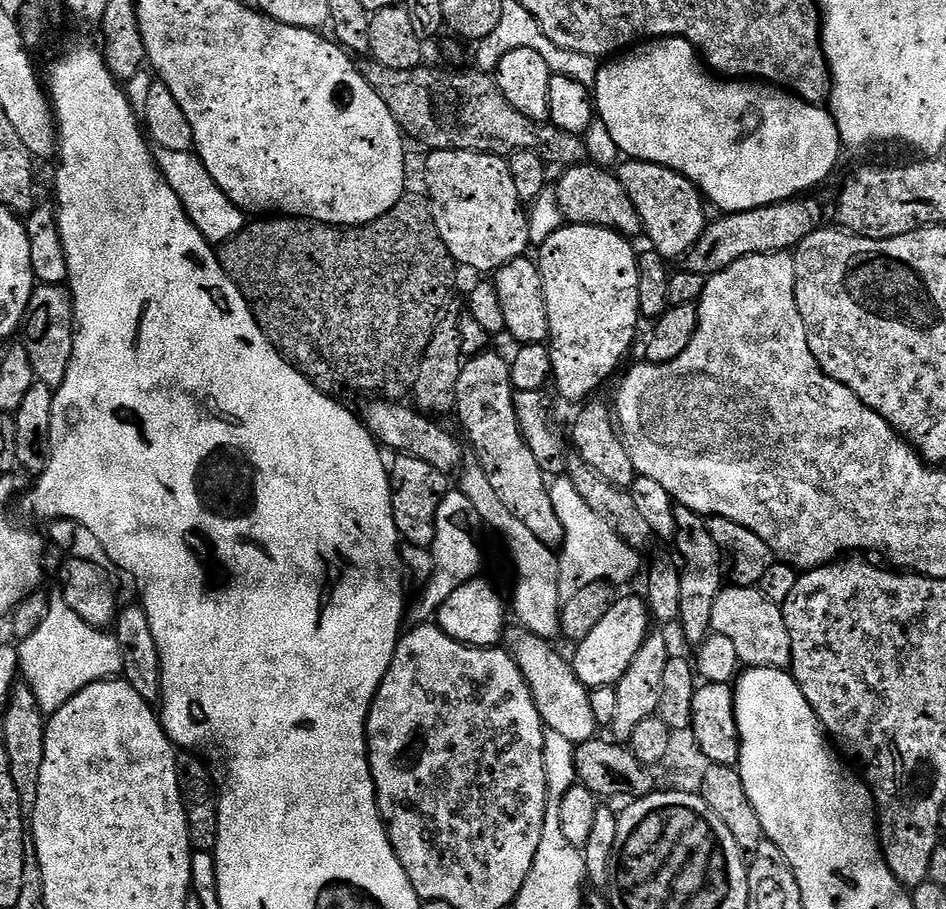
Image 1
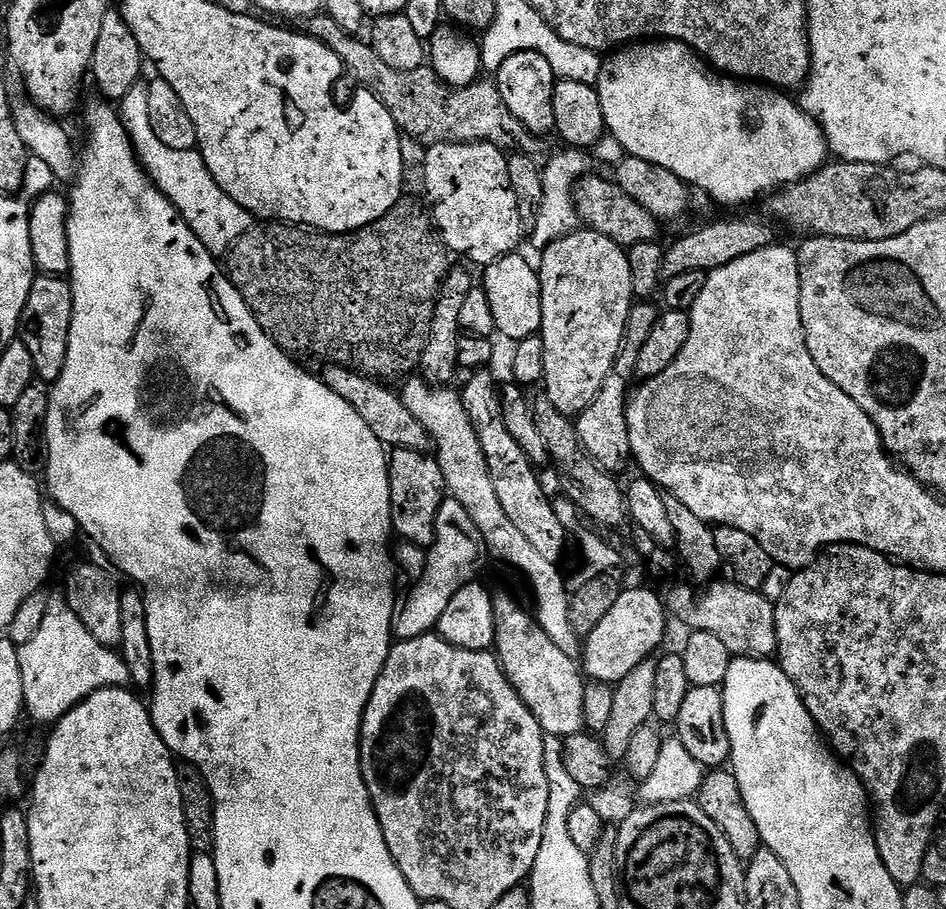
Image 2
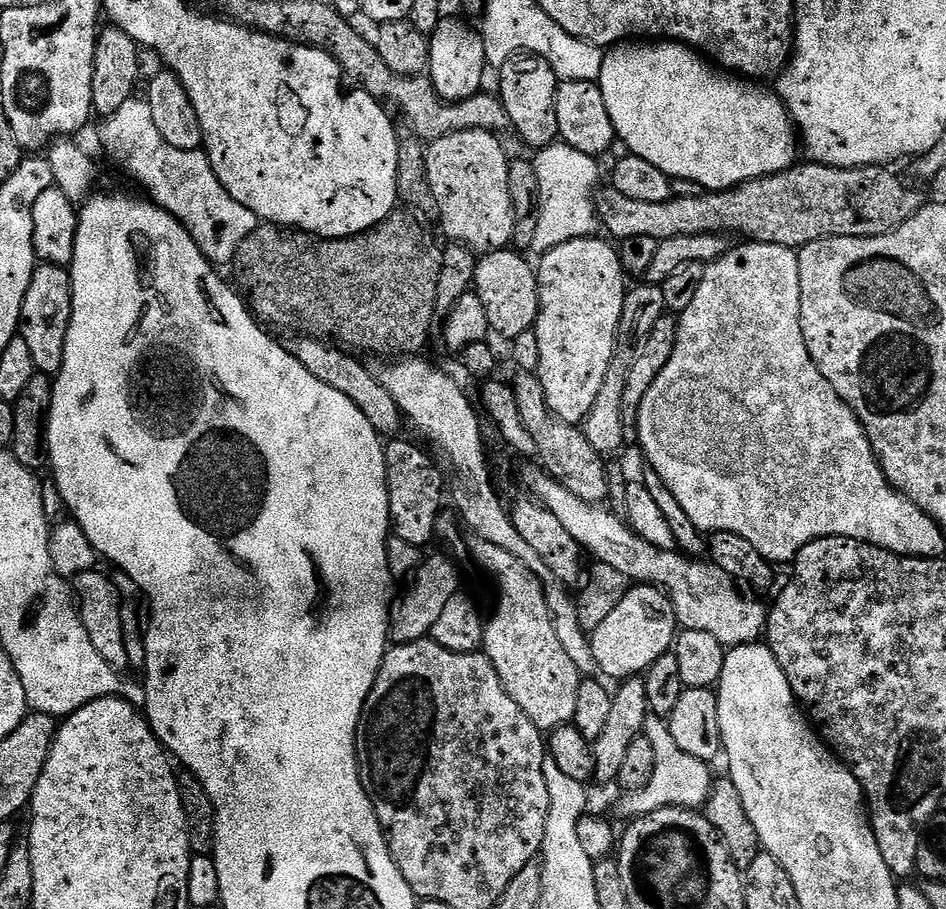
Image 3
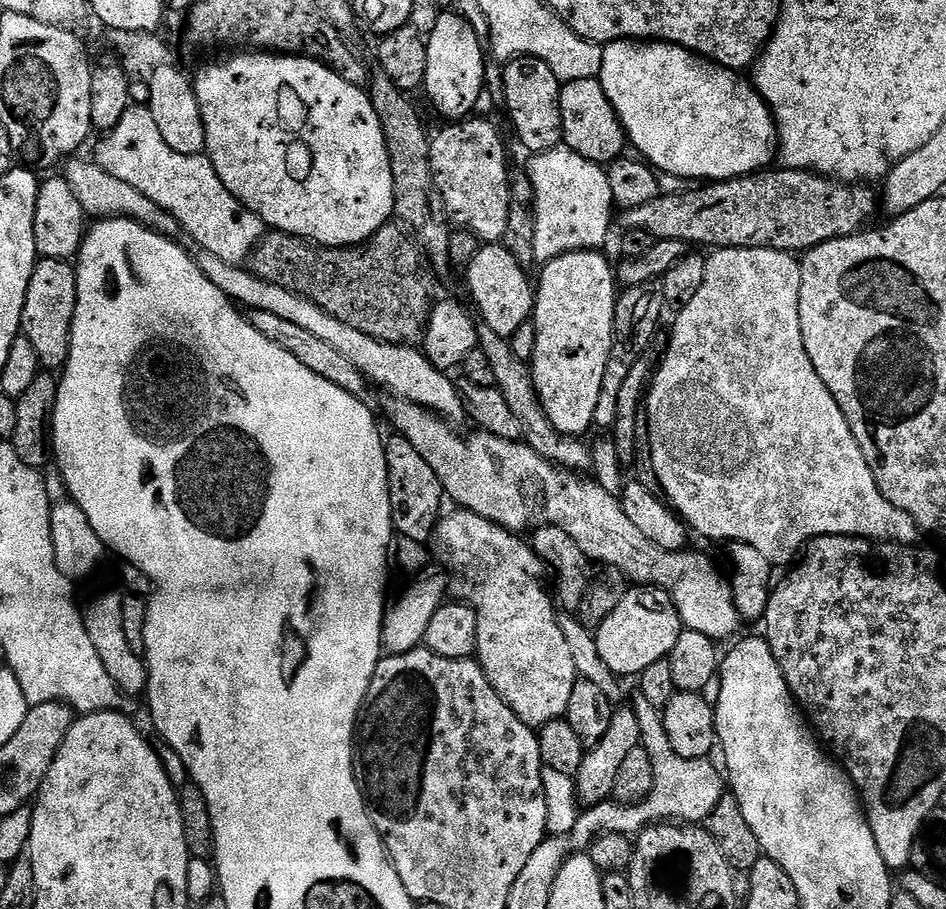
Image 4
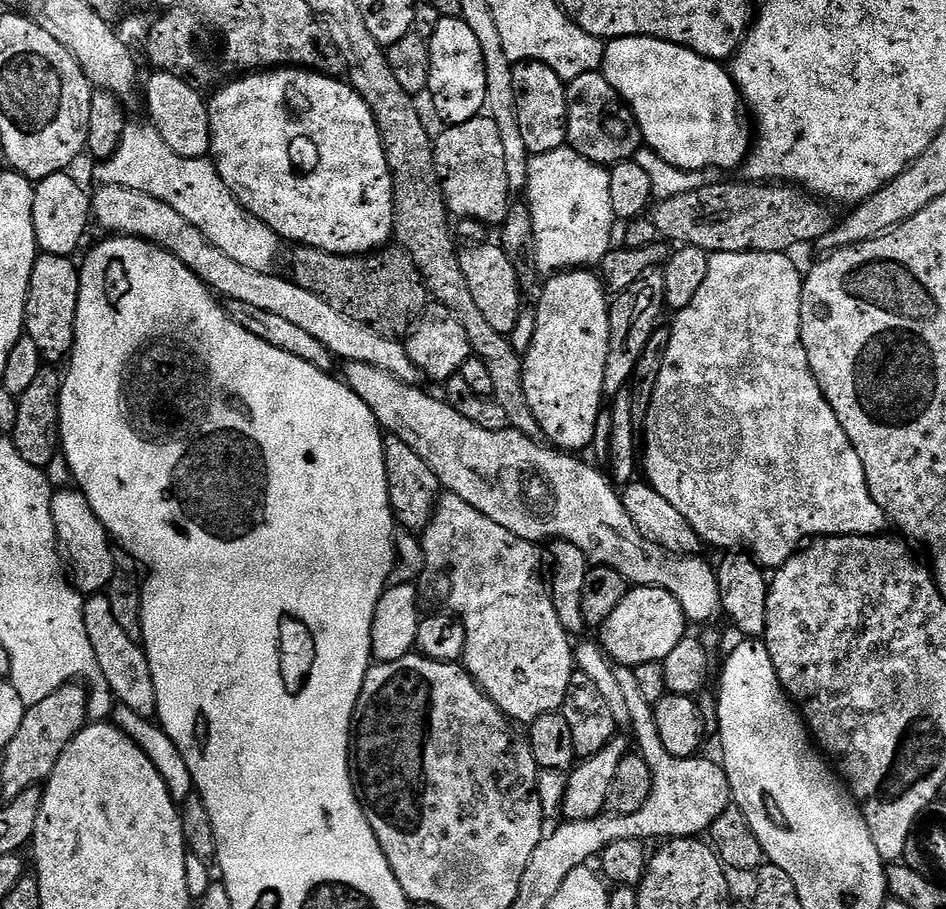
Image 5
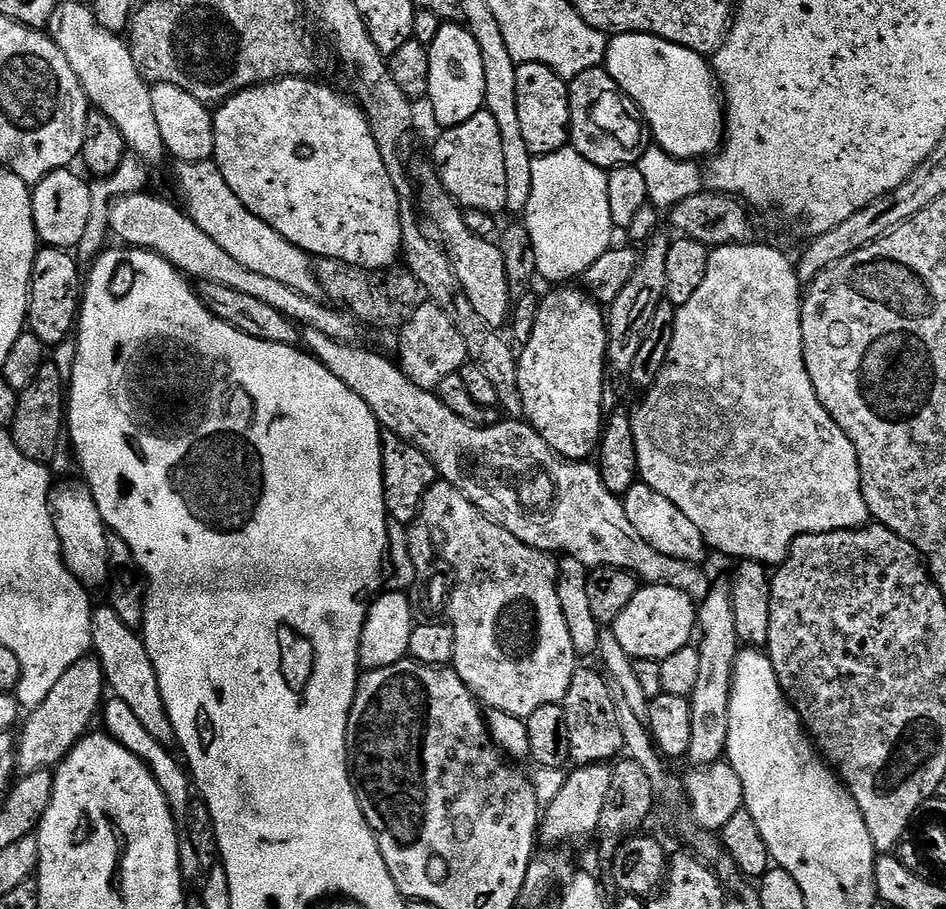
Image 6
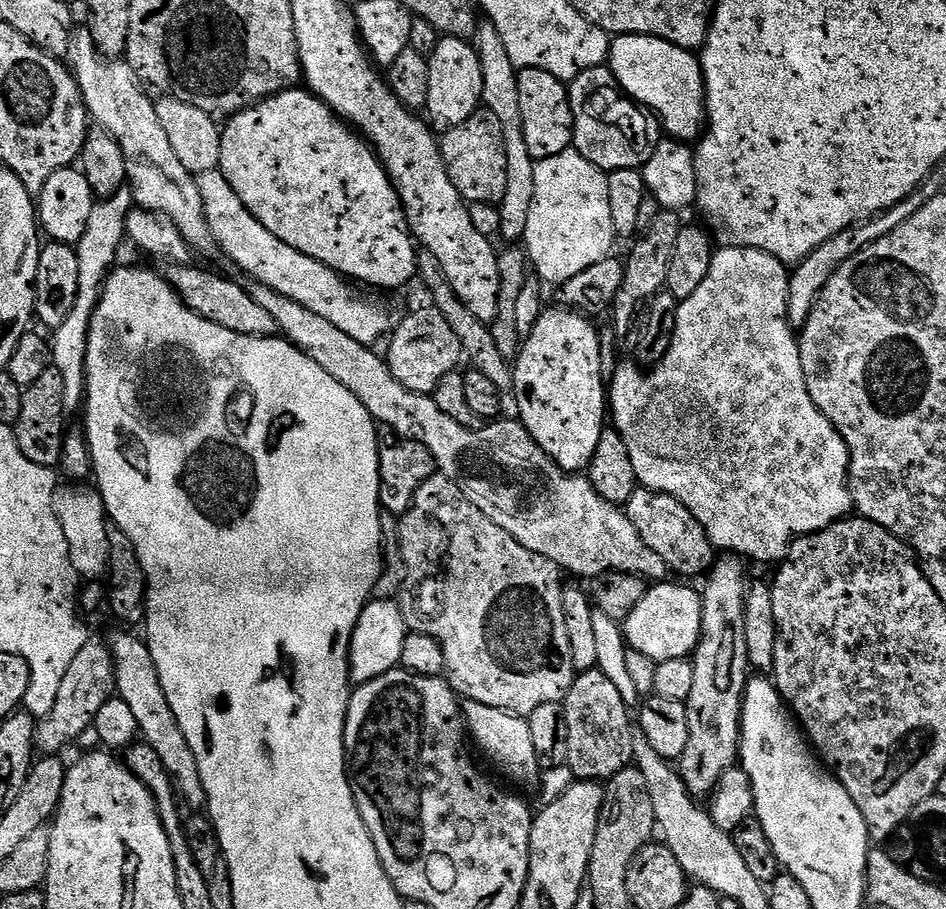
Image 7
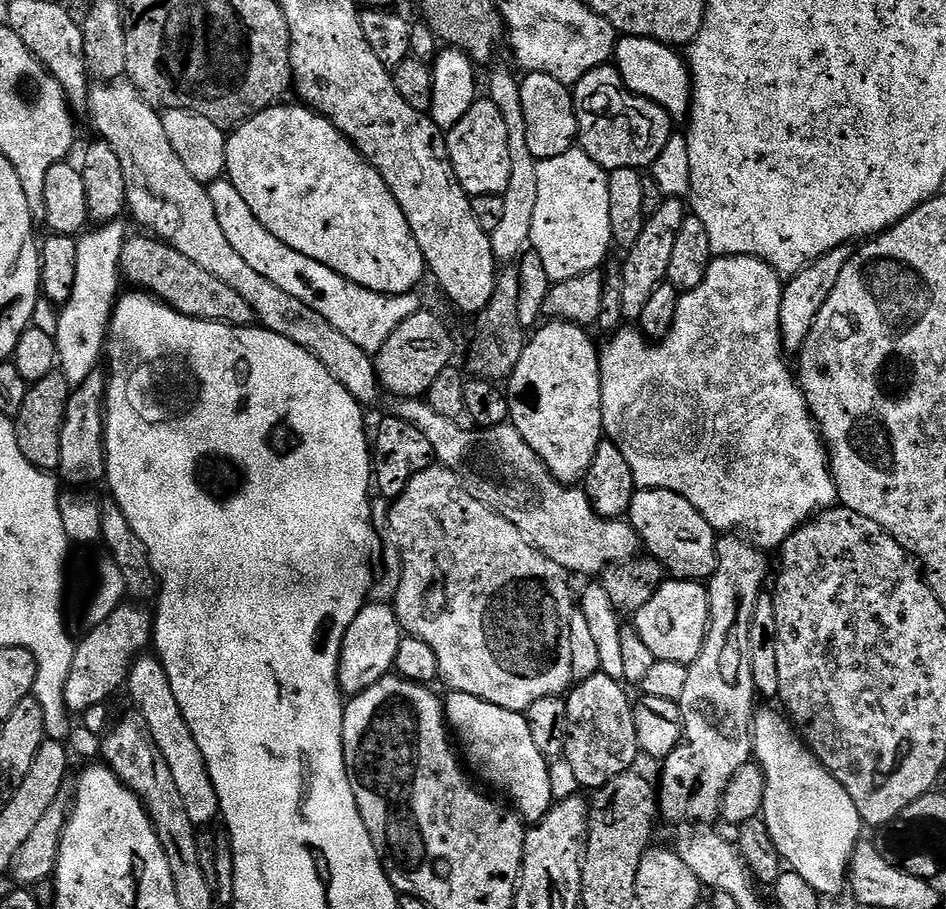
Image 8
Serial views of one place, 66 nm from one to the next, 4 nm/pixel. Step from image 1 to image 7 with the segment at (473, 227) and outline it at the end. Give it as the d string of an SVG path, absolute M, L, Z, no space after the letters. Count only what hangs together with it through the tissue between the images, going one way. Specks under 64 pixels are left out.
M481 107L461 125L443 133L440 153L446 162L450 182L454 182L464 201L468 204L490 202L499 205L506 194L506 142L502 138L502 122L498 122L495 114Z

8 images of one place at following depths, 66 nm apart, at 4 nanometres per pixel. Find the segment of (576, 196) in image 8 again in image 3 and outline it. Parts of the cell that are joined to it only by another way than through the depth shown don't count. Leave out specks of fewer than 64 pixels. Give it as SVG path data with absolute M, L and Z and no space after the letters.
M557 142L539 149L535 153L534 165L540 187L538 228L534 235L533 249L537 253L549 252L562 242L570 242L587 236L595 237L598 232L595 195L598 191L600 168L597 157L582 154L574 146Z

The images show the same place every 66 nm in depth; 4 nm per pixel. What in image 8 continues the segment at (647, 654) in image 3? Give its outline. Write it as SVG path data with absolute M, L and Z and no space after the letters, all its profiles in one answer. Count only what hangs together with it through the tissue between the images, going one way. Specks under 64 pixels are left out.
M665 579L654 598L650 598L650 602L646 602L646 606L642 606L642 610L634 614L634 626L656 661L665 660L686 665L692 664L694 658L702 654L709 622L708 589L695 580Z

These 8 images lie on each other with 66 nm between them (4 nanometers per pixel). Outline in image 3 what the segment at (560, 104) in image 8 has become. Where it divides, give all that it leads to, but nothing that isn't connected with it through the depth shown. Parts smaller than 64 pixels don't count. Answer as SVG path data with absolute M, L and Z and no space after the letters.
M517 54L511 60L507 60L503 66L498 69L500 76L500 89L498 95L500 101L504 104L506 114L509 115L511 131L516 131L520 135L520 140L524 144L529 144L532 150L539 150L557 143L560 140L560 131L558 130L558 106L556 105L556 85L558 83L554 70L550 62L541 56L529 56L527 54Z

